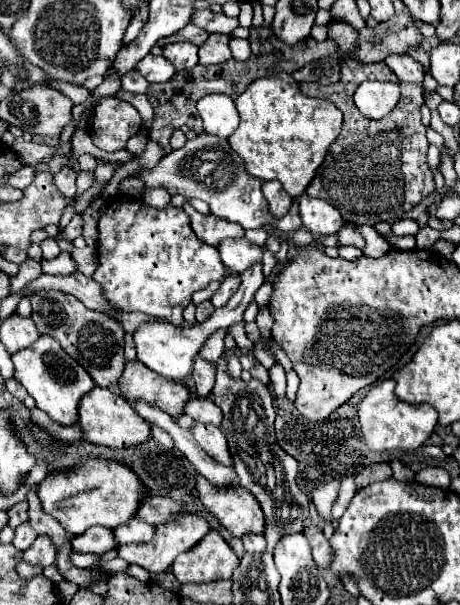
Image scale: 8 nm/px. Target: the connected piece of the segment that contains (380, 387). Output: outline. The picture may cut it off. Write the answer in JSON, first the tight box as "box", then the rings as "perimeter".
{"box":[359,380,437,451],"perimeter":[[[383,380],[371,387],[365,399],[359,403],[359,425],[363,439],[371,451],[413,451],[421,447],[437,425],[437,411],[431,405],[411,405],[397,399],[394,393],[395,381]]]}

